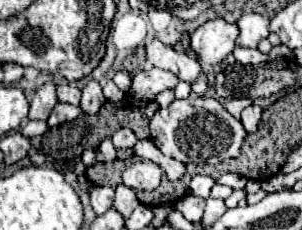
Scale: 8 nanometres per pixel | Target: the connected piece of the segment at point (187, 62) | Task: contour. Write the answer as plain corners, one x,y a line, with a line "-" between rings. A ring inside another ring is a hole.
153,39
147,45
147,61
159,69
171,71
181,81
187,81
187,83
195,83
201,73
199,59
189,57
187,53
179,53
173,47
167,47
159,39

